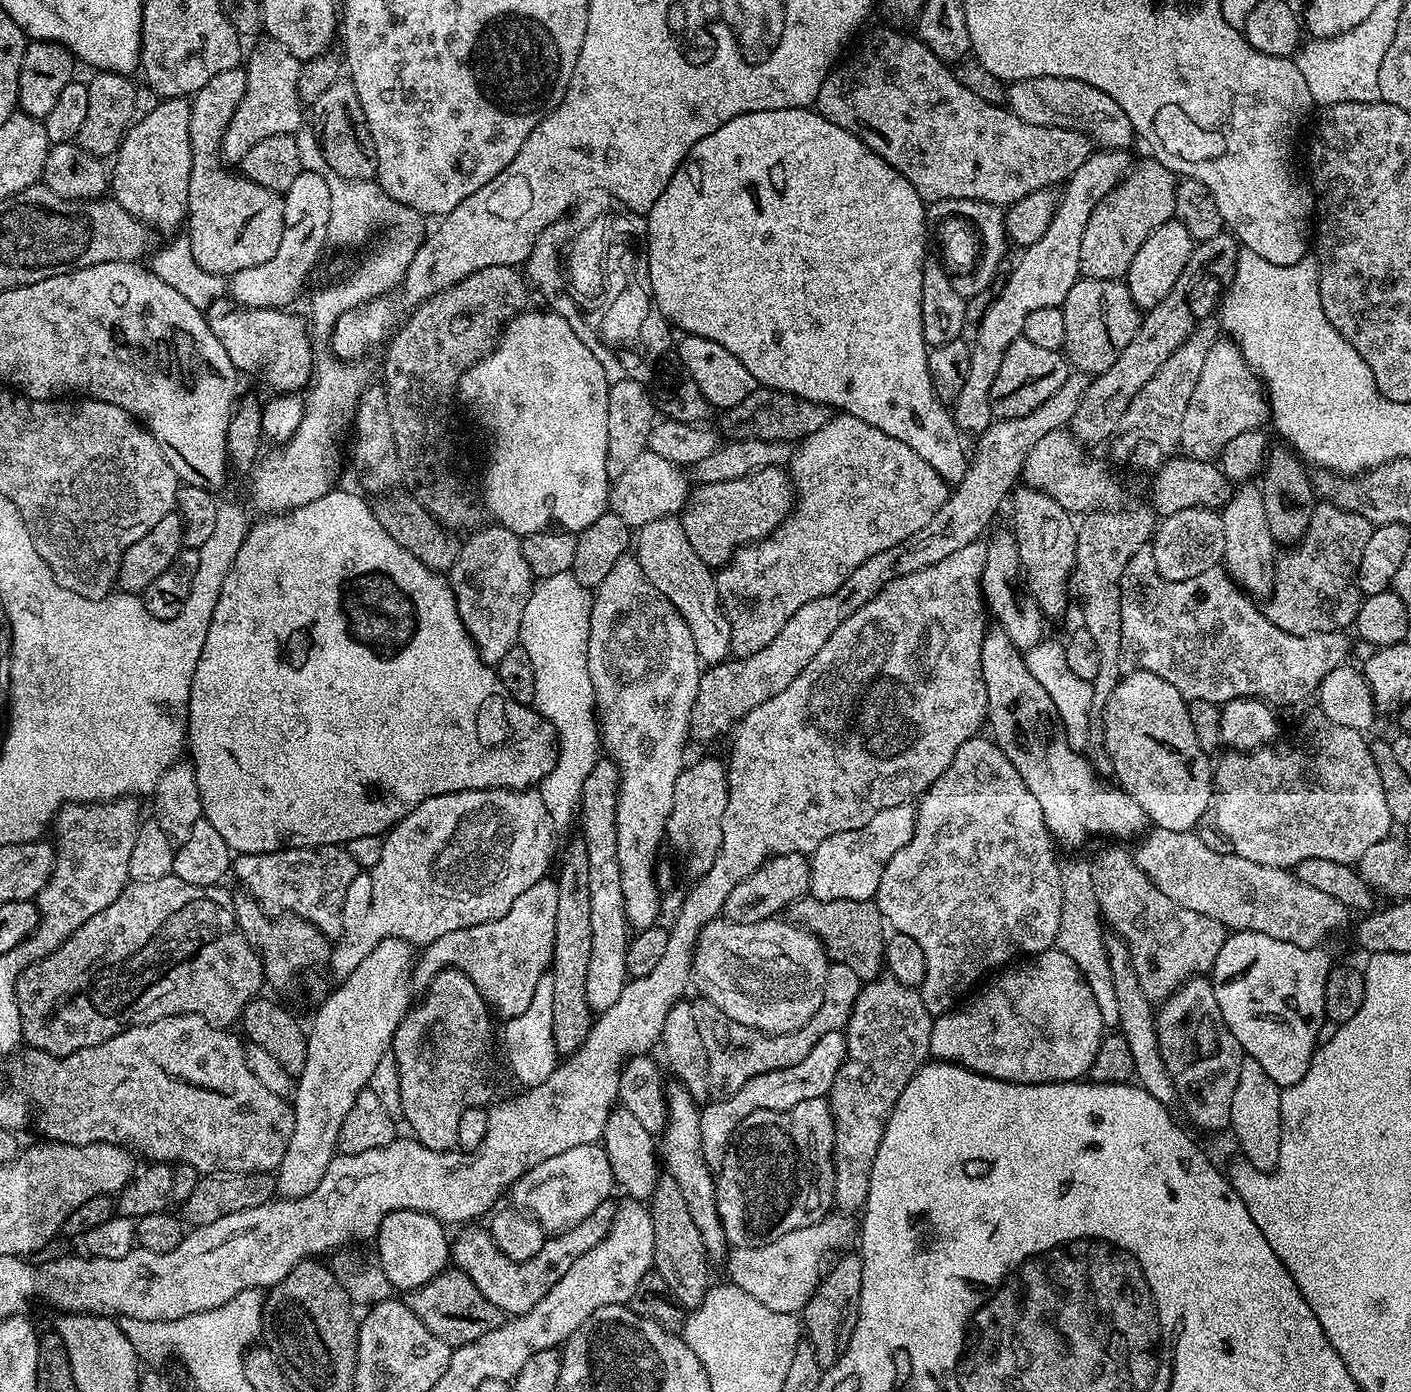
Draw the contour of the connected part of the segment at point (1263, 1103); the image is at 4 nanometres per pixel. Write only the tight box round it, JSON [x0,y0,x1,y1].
[1230,1058,1282,1172]

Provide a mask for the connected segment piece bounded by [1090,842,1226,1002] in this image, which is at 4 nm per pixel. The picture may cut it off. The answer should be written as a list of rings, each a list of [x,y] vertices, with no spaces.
[[[1112,842],[1109,848],[1100,848],[1096,857],[1091,857],[1092,885],[1096,901],[1100,907],[1101,917],[1107,927],[1128,945],[1128,953],[1134,966],[1134,974],[1138,976],[1138,986],[1142,988],[1145,998],[1153,1002],[1163,1002],[1193,976],[1211,973],[1214,962],[1218,958],[1218,950],[1222,950],[1226,929],[1214,918],[1206,918],[1206,914],[1198,914],[1198,910],[1188,910],[1186,906],[1178,906],[1174,898],[1162,894],[1154,882],[1137,866],[1127,847]]]

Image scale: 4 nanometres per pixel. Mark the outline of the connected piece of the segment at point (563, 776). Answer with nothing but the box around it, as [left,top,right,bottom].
[519,572,602,829]

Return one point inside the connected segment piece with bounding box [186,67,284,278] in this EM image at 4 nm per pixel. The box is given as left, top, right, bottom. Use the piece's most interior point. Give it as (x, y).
(233, 223)

